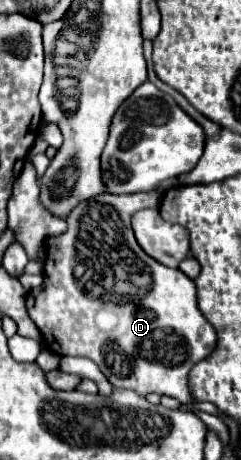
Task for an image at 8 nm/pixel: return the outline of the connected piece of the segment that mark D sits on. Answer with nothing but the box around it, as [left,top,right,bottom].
[26,191,216,405]

